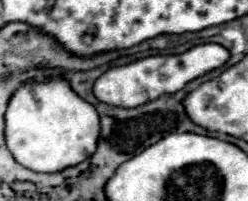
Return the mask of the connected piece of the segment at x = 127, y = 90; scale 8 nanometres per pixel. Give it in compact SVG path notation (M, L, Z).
M199 44L179 56L149 56L149 58L143 58L125 66L115 66L103 72L95 80L93 94L105 104L121 106L121 108L135 108L163 94L173 94L181 90L187 82L215 68L221 68L227 60L229 60L229 50L225 50L221 44Z

